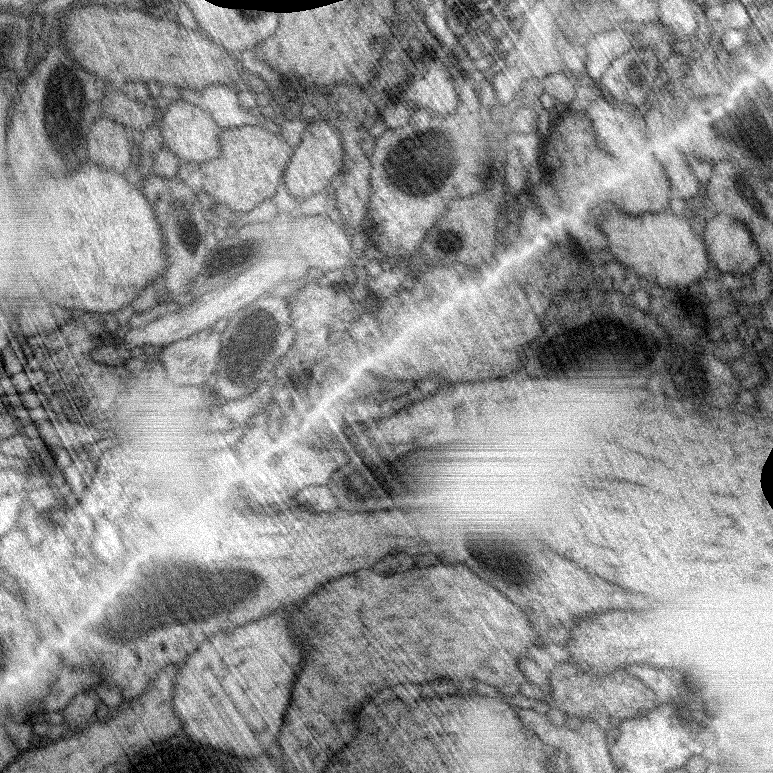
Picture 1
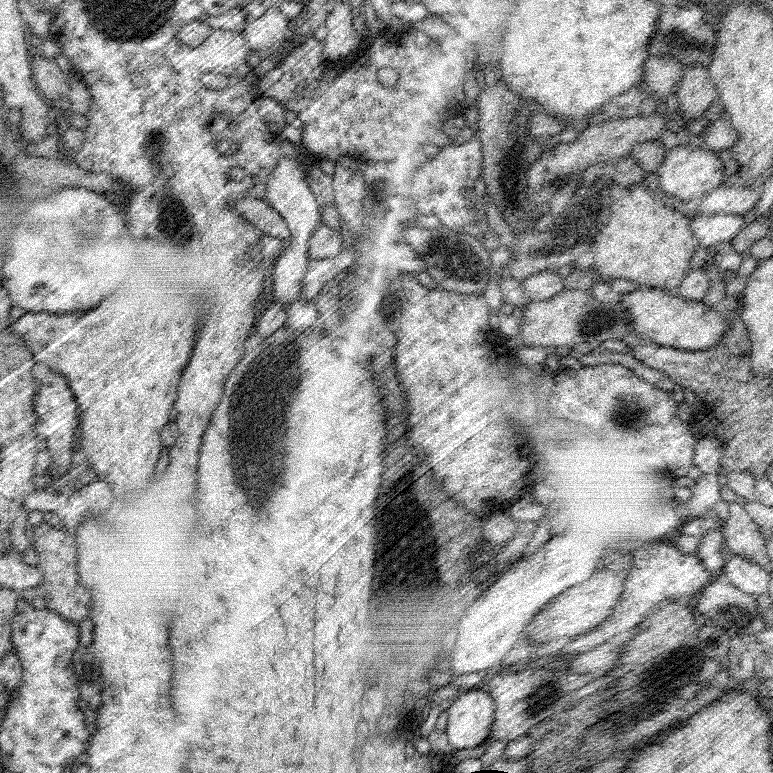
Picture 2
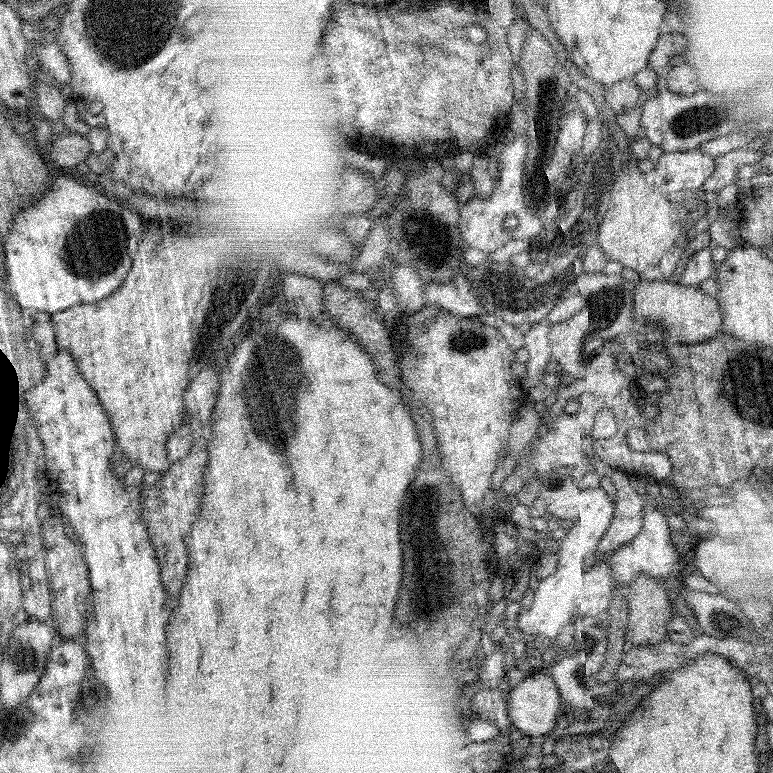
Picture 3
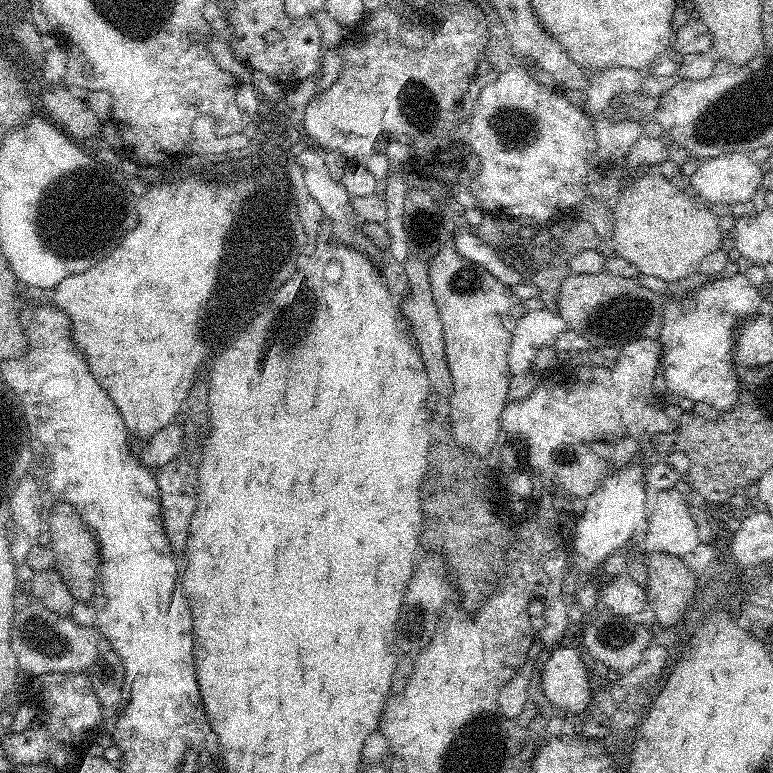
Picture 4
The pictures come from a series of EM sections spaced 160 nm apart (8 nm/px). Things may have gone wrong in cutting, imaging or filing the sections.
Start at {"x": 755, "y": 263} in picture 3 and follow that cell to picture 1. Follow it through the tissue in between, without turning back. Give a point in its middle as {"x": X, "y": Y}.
{"x": 338, "y": 33}

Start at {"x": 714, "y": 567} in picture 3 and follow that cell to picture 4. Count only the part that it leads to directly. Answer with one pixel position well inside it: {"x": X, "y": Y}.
{"x": 759, "y": 539}

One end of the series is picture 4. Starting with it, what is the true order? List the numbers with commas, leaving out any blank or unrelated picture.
4, 3, 2, 1

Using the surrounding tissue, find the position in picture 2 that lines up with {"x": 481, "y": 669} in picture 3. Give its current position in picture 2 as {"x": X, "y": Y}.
{"x": 433, "y": 674}

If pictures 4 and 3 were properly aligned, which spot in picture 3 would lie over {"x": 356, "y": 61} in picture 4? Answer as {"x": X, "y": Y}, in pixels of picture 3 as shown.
{"x": 390, "y": 23}

